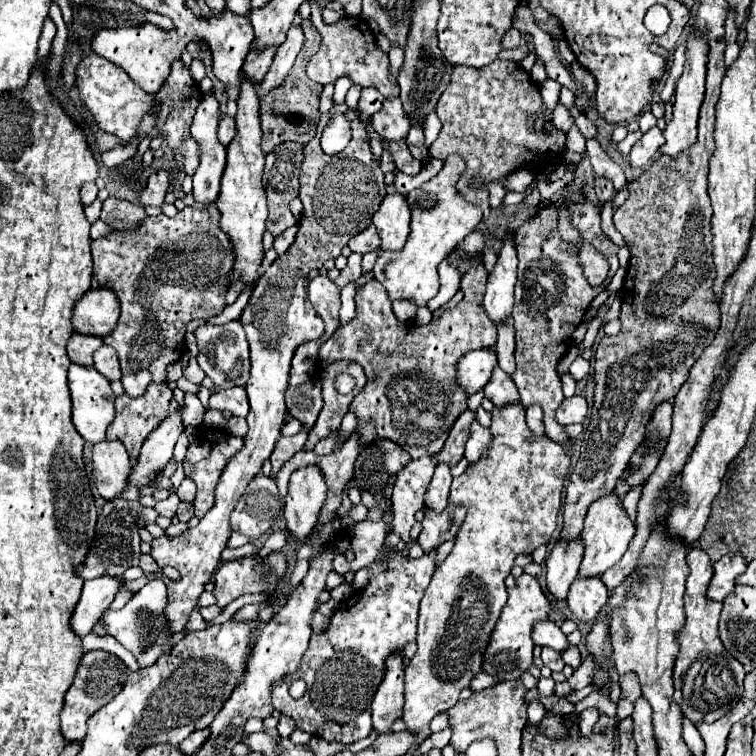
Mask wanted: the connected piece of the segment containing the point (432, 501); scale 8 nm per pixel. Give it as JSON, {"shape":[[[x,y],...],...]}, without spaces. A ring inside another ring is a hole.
{"shape":[[[437,464],[433,480],[425,492],[425,508],[431,508],[435,512],[443,512],[449,500],[449,488],[451,488],[451,466],[449,464]]]}

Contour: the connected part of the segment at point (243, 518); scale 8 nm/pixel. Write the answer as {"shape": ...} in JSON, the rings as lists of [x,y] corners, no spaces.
{"shape":[[[257,474],[245,492],[251,504],[243,504],[243,496],[231,514],[231,530],[239,530],[251,540],[267,532],[283,512],[277,484],[271,476]]]}

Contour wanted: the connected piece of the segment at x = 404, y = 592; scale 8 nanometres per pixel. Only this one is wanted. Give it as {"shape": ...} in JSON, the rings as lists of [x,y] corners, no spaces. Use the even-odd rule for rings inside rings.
{"shape":[[[437,550],[425,552],[421,558],[391,552],[385,570],[371,576],[365,590],[353,592],[339,604],[323,634],[311,636],[311,644],[301,660],[301,674],[297,670],[281,684],[275,684],[273,708],[293,718],[299,730],[329,742],[349,744],[367,738],[373,730],[369,708],[383,682],[385,660],[395,652],[403,652],[417,638],[417,608],[435,572],[435,556]],[[299,678],[307,682],[307,692],[295,700],[289,694],[289,686]]]}

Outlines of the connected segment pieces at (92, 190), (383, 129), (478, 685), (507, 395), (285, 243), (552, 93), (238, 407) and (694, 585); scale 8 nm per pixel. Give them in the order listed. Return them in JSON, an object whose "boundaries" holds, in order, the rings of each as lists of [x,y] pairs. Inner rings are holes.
{"boundaries":[[[[93,182],[85,184],[85,186],[81,188],[81,202],[83,202],[83,206],[93,204],[93,202],[95,202],[95,198],[97,198],[97,186],[95,186]]],[[[399,98],[385,100],[383,108],[373,114],[373,126],[385,140],[393,142],[393,140],[407,138],[411,124],[403,112],[401,100]]],[[[479,672],[477,678],[473,678],[471,688],[473,688],[473,690],[483,690],[483,688],[489,688],[489,686],[493,686],[493,684],[499,684],[499,680],[497,680],[495,676],[489,676],[489,674],[485,674],[485,672]]],[[[499,366],[493,370],[493,378],[483,388],[483,392],[497,408],[503,408],[509,404],[519,404],[519,392],[515,388],[515,382],[505,372],[501,372]]],[[[295,224],[295,226],[291,226],[291,228],[287,228],[283,234],[279,234],[279,236],[275,238],[273,248],[277,250],[277,254],[287,252],[287,248],[289,248],[289,246],[293,244],[293,240],[295,240],[295,234],[297,234],[297,224]]],[[[547,78],[545,82],[540,85],[540,93],[542,100],[545,103],[550,114],[559,102],[559,94],[562,86],[555,80]]],[[[235,386],[229,390],[219,390],[219,392],[211,394],[209,406],[219,408],[219,410],[229,410],[233,416],[241,416],[241,418],[247,418],[247,414],[249,414],[247,392],[241,386]]],[[[691,548],[687,554],[689,578],[685,590],[685,614],[687,622],[677,634],[679,654],[675,658],[673,682],[675,682],[675,702],[683,710],[683,714],[693,722],[715,722],[725,716],[737,704],[743,692],[743,666],[725,650],[717,634],[719,612],[723,602],[711,602],[707,598],[707,588],[713,578],[713,564],[709,554],[703,548]]]]}

